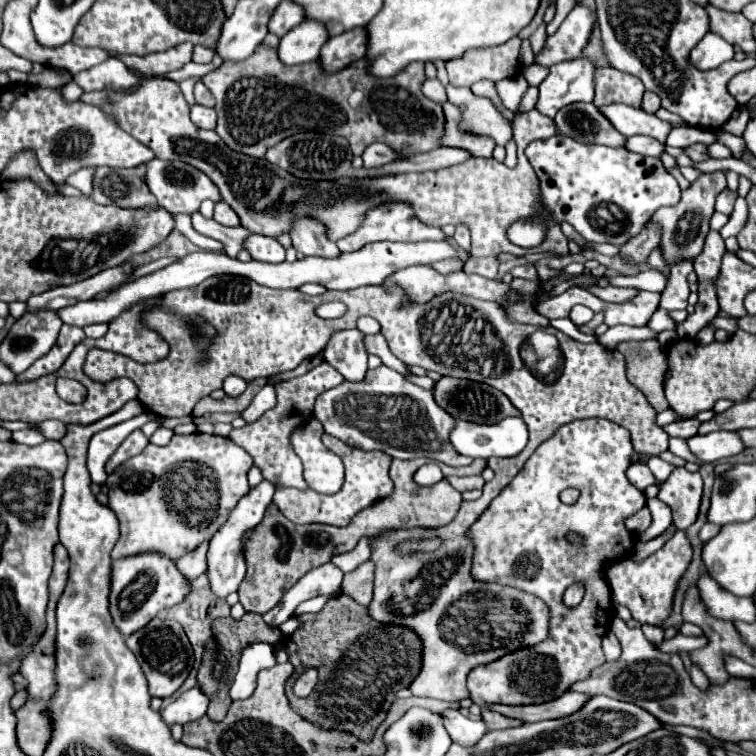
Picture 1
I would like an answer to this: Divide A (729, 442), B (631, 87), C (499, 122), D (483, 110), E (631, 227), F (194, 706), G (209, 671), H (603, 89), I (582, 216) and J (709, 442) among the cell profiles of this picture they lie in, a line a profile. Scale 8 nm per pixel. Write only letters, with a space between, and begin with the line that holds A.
A J
B H
C D
E I
F
G

